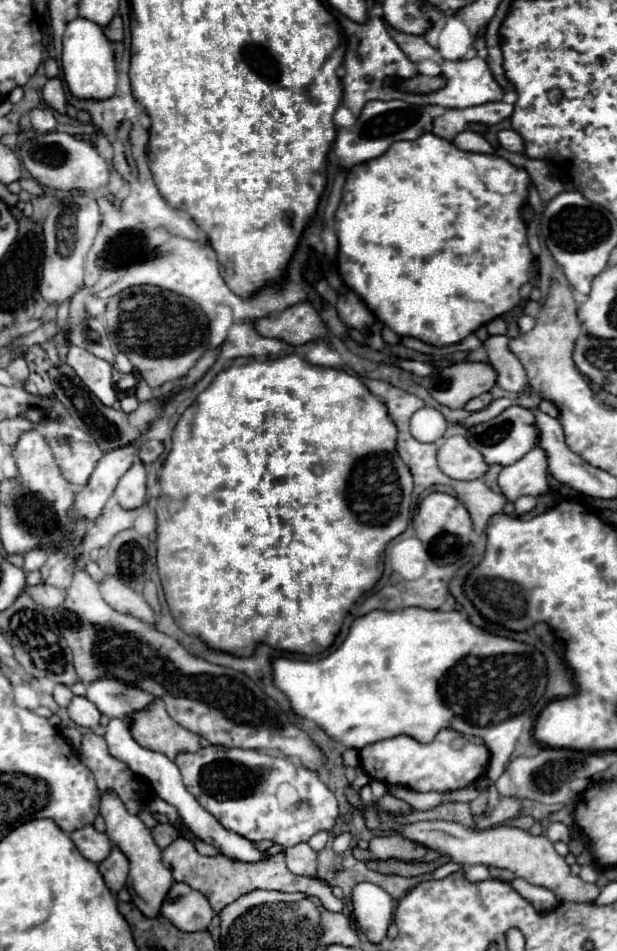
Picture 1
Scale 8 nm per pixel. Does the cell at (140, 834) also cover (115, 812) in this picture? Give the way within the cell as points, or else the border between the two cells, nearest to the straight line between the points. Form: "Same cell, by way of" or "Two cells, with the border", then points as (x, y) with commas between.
Same cell, by way of (129, 822)

